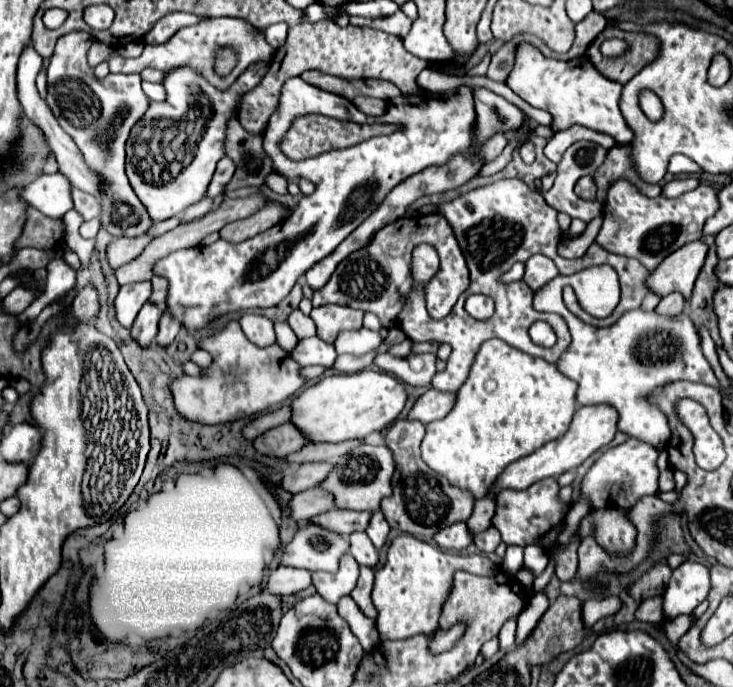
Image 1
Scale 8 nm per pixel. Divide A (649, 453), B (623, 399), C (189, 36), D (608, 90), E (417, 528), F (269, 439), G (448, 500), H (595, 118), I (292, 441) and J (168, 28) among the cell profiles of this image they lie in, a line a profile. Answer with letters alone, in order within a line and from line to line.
A
B
C
D H
E G
F I
J

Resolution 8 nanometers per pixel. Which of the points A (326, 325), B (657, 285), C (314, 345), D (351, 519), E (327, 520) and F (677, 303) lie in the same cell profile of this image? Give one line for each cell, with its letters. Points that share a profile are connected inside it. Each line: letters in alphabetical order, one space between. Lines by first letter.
A
B
C
D E
F

